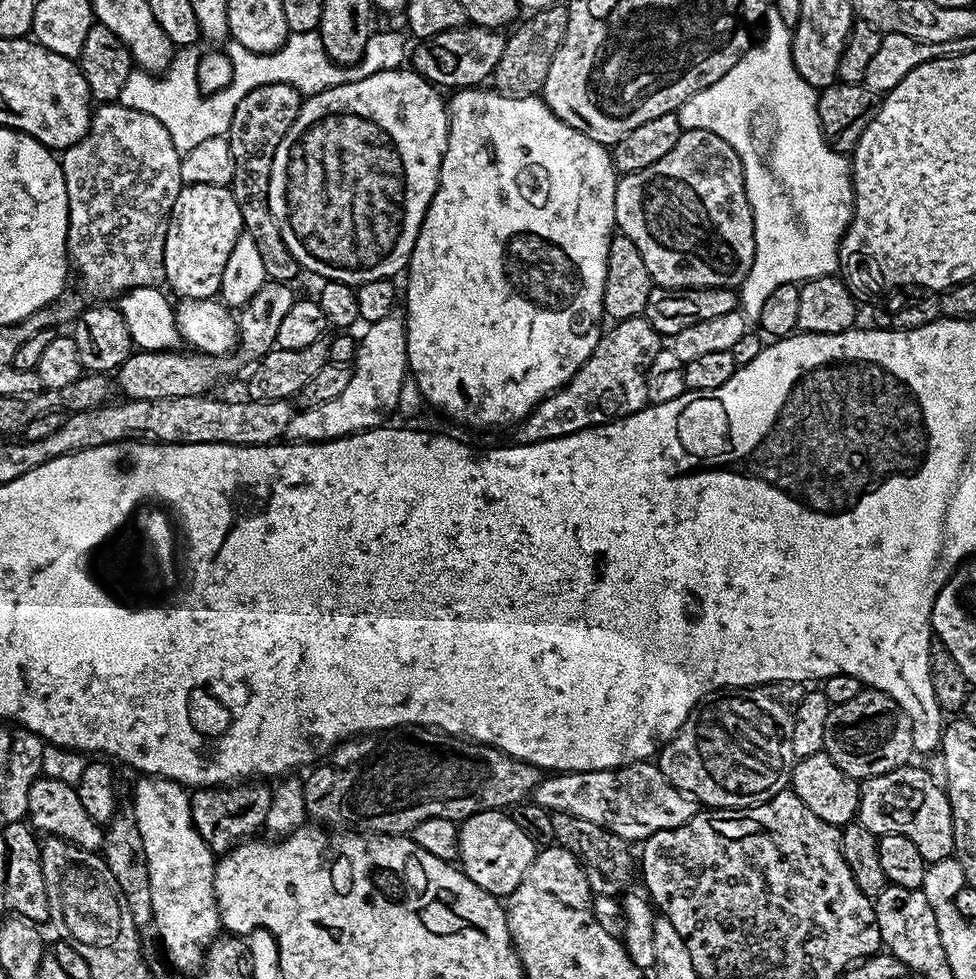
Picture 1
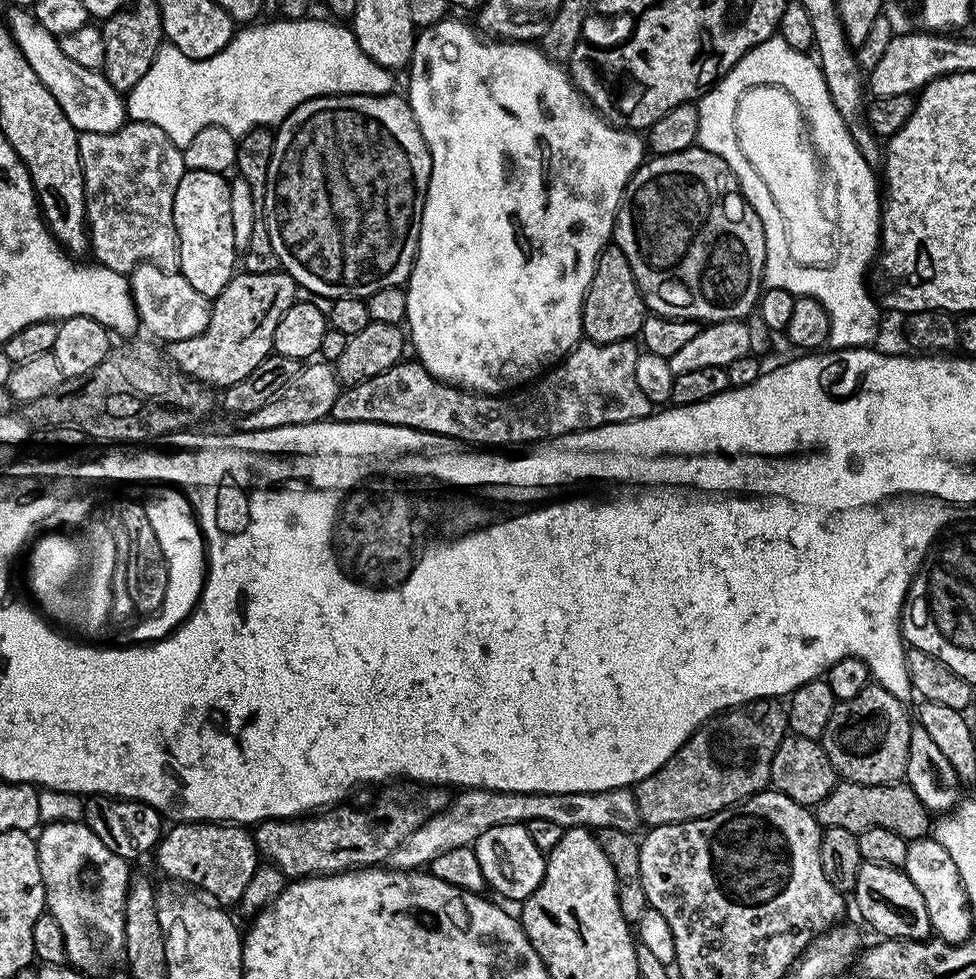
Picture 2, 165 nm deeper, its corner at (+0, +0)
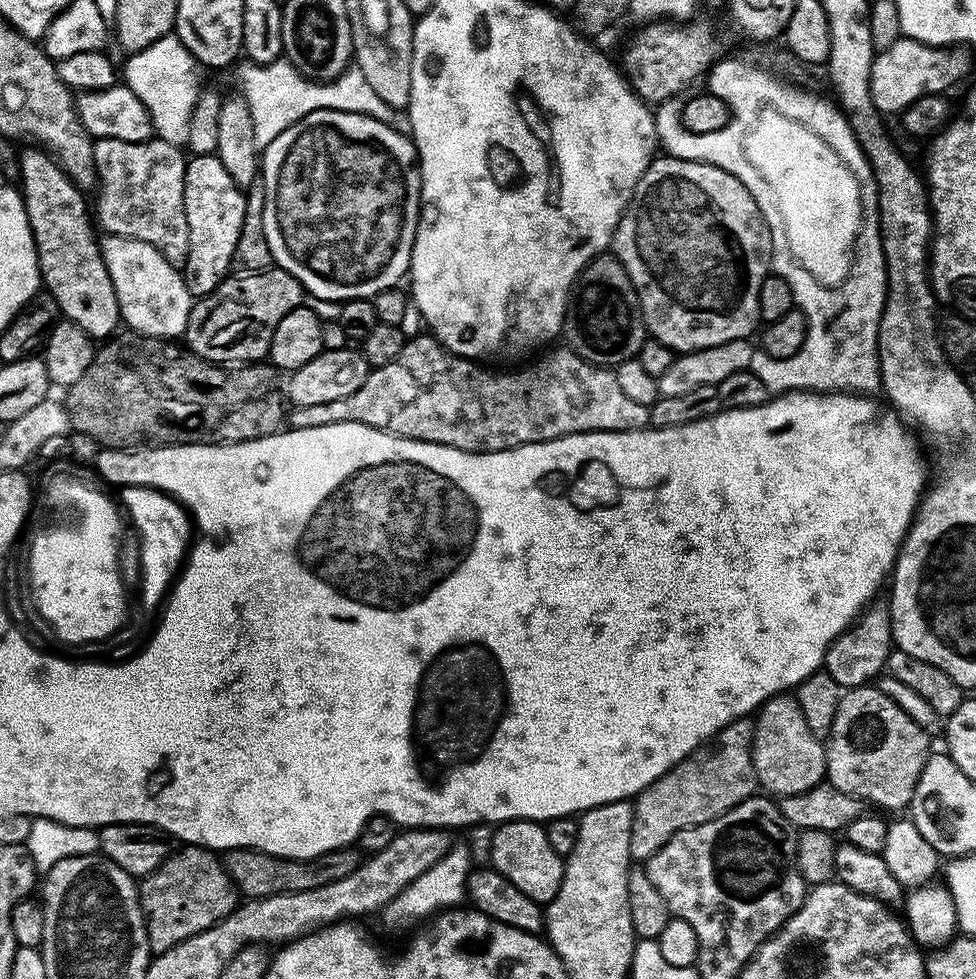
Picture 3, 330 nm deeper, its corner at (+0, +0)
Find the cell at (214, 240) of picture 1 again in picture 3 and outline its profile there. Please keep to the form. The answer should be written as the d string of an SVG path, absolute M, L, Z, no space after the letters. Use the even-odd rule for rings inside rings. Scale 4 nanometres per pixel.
M192 156L184 166L184 213L190 234L188 257L182 275L193 297L209 296L229 275L238 234L244 225L245 193L226 174L226 166L215 156Z

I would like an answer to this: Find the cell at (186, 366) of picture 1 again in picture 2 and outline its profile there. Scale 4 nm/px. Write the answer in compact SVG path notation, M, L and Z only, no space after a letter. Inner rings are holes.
M241 271L233 275L232 280L222 290L220 296L211 301L212 313L210 322L202 334L185 340L173 340L167 345L166 355L181 372L199 380L201 384L216 390L228 388L234 382L242 382L246 374L250 374L267 356L273 355L274 329L282 322L282 314L298 299L298 285L287 272L271 272L270 274L254 274Z

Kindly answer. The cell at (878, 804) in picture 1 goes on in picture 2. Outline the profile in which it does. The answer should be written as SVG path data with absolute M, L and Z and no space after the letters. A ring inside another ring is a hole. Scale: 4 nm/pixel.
M853 780L838 782L830 790L830 794L822 798L822 802L815 804L814 815L821 829L841 828L859 834L874 826L882 826L885 830L894 830L894 834L902 834L902 838L909 842L925 839L934 824L928 808L906 782L895 784L855 784Z

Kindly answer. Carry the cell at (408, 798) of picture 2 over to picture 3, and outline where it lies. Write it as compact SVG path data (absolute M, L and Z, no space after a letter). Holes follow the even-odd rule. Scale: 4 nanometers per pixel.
M352 846L339 848L337 852L320 856L317 860L303 861L279 860L276 856L267 856L265 852L256 852L253 848L233 848L223 853L222 859L228 877L236 885L237 893L248 900L261 900L283 892L314 890L318 886L346 878L346 874L350 874L362 863L362 856L356 850Z

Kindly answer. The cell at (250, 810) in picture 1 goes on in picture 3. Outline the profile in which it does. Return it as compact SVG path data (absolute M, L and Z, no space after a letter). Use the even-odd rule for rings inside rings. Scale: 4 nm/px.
M184 846L150 875L139 881L140 909L148 935L148 947L159 954L178 946L183 940L227 920L238 907L236 885L215 851L199 846Z

